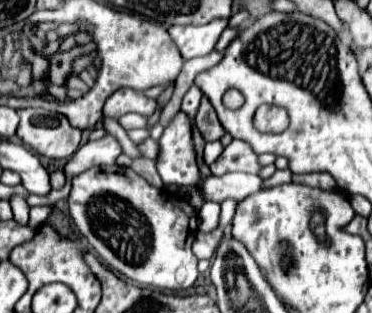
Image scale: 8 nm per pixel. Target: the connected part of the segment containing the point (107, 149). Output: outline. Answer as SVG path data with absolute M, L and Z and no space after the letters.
M106 134L100 140L88 142L64 166L66 178L74 178L74 174L80 174L92 166L116 164L116 158L120 156L120 152L122 152L122 148L112 134Z

